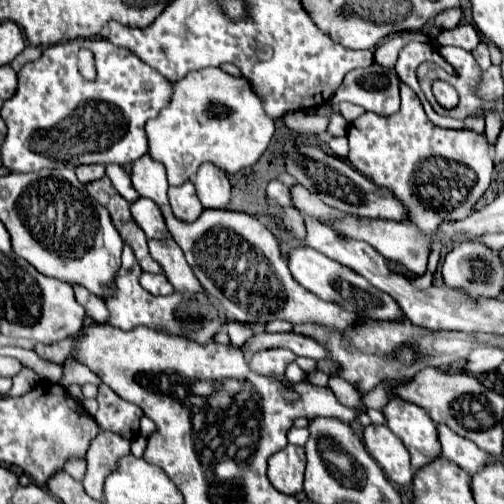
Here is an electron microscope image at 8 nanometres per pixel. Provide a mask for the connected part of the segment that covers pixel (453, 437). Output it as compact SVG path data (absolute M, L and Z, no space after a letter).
M436 424L438 428L438 440L442 444L442 456L448 458L450 462L458 464L466 472L474 474L482 464L488 464L490 460L496 460L494 456L482 452L478 446L470 444L470 440L458 436L446 424Z

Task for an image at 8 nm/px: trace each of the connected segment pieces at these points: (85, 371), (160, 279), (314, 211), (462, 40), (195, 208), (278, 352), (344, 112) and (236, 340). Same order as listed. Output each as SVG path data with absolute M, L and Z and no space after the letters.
M68 356L66 362L64 362L64 378L60 380L60 384L64 388L68 384L94 384L94 386L100 386L102 380L86 364L82 364L76 356Z
M144 272L140 276L140 284L142 284L144 290L148 290L154 296L166 296L166 294L174 292L172 284L168 282L168 278L164 274L146 274Z
M294 184L290 188L290 200L298 210L302 210L310 216L316 216L316 218L320 218L320 216L326 216L326 218L342 216L342 212L334 212L330 206L326 206L322 200L318 200L318 196L314 196L306 188L302 188L302 184Z
M458 24L456 28L438 34L440 46L458 46L464 50L474 50L478 42L480 42L480 34L472 24Z
M190 180L182 186L170 186L168 198L170 198L170 206L174 210L174 216L182 218L186 222L196 220L200 216L200 212L204 210L202 204L198 202L196 186Z
M276 348L274 350L260 350L248 360L248 366L256 374L272 376L272 374L284 374L286 364L295 361L295 359L296 355L291 354L289 350Z
M342 102L339 104L339 113L346 119L346 122L351 123L354 121L360 114L363 114L365 109L361 106L349 103Z
M228 322L228 336L232 346L242 346L250 336L252 336L252 324L242 324L242 322Z

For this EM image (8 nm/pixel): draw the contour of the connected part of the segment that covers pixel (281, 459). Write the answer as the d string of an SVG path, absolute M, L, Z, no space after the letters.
M288 444L268 460L268 478L276 490L284 494L298 494L302 492L304 468L306 468L304 448Z

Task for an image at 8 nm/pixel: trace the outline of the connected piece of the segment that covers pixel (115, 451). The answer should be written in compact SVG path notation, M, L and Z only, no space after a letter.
M100 432L96 440L92 440L90 450L86 454L88 470L84 478L84 488L94 500L102 500L104 496L104 480L118 468L118 460L130 454L130 440L114 434Z

